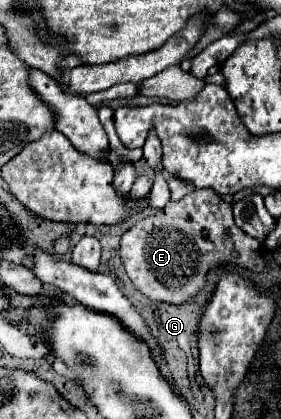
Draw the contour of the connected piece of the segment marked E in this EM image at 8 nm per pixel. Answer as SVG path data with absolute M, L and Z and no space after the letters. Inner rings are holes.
M211 187L195 189L181 201L169 201L159 213L137 221L125 231L119 255L133 285L145 297L165 303L183 303L199 293L205 283L205 273L217 263L229 261L253 271L265 267L261 259L261 243L235 225L231 205Z

